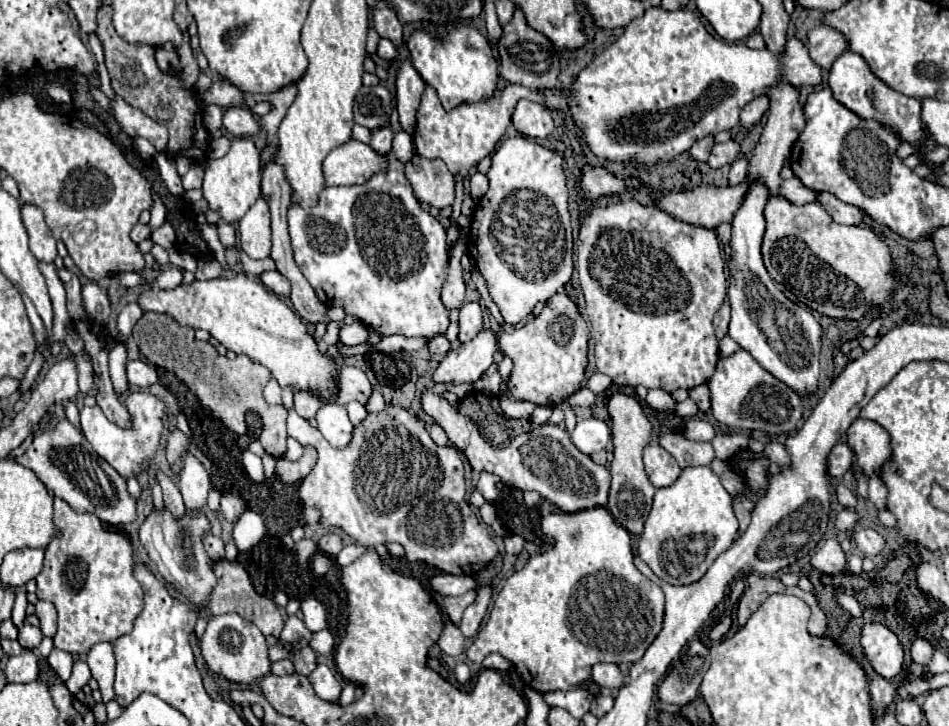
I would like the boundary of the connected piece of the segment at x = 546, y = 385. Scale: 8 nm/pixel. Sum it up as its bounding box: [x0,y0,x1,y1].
[498,293,590,405]

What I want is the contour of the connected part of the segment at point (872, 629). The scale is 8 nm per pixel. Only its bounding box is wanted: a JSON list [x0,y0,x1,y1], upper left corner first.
[862,623,904,677]

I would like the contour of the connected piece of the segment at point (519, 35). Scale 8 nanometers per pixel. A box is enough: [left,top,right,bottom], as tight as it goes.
[498,9,560,91]

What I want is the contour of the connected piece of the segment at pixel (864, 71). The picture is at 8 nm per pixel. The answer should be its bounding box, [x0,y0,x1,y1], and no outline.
[828,51,930,145]

